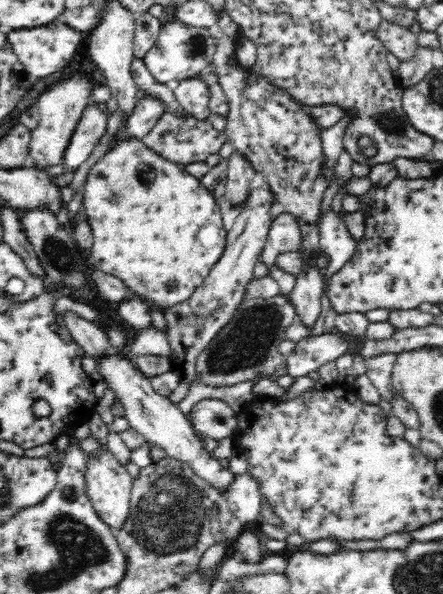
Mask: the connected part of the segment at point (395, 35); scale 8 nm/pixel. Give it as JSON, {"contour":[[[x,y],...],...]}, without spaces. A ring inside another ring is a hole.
{"contour":[[[382,19],[378,26],[378,38],[385,45],[388,52],[400,61],[406,61],[415,55],[419,44],[417,35],[400,24]]]}

